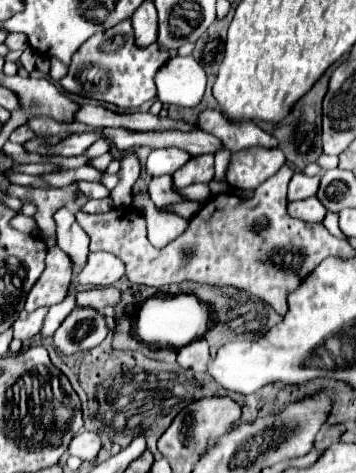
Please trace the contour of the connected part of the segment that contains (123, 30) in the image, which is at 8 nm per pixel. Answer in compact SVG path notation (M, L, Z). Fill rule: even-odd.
M124 20L114 28L108 28L104 34L96 34L90 40L86 40L72 58L68 74L60 84L68 92L110 102L122 110L134 110L156 96L154 76L168 62L168 58L168 52L160 48L156 42L146 48L140 48L134 42L132 22Z

